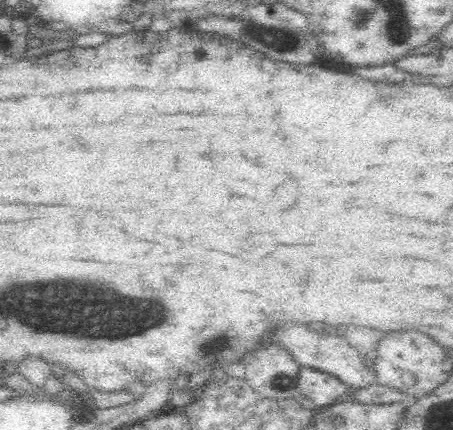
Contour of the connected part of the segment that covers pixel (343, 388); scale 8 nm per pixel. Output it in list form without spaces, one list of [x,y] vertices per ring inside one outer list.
[[[308,366],[300,368],[298,386],[303,400],[316,410],[346,398],[350,390],[349,386],[336,375]]]

